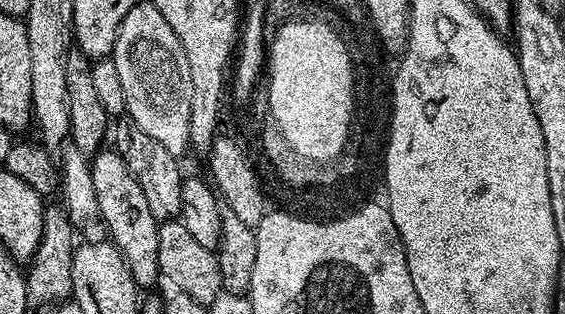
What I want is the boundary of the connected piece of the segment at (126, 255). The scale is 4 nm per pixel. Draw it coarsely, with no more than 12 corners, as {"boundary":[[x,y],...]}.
{"boundary":[[114,148],[90,159],[109,241],[136,287],[160,281],[141,184]]}

